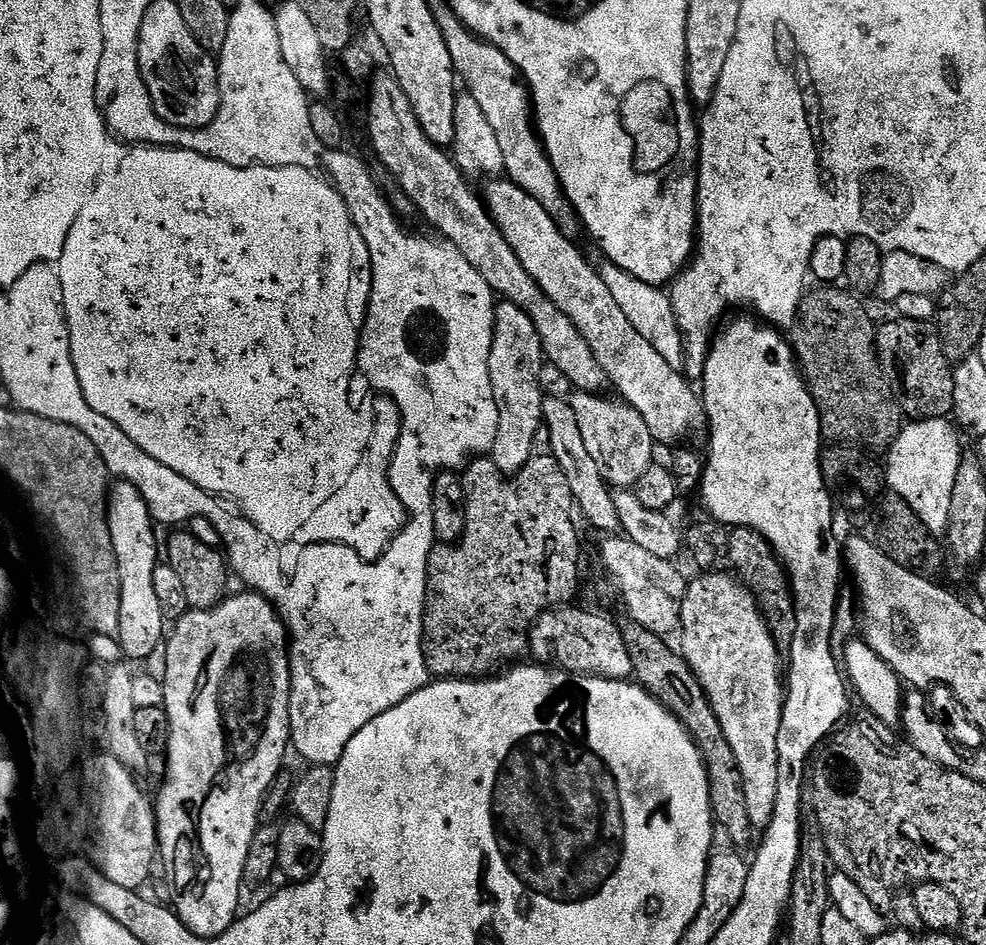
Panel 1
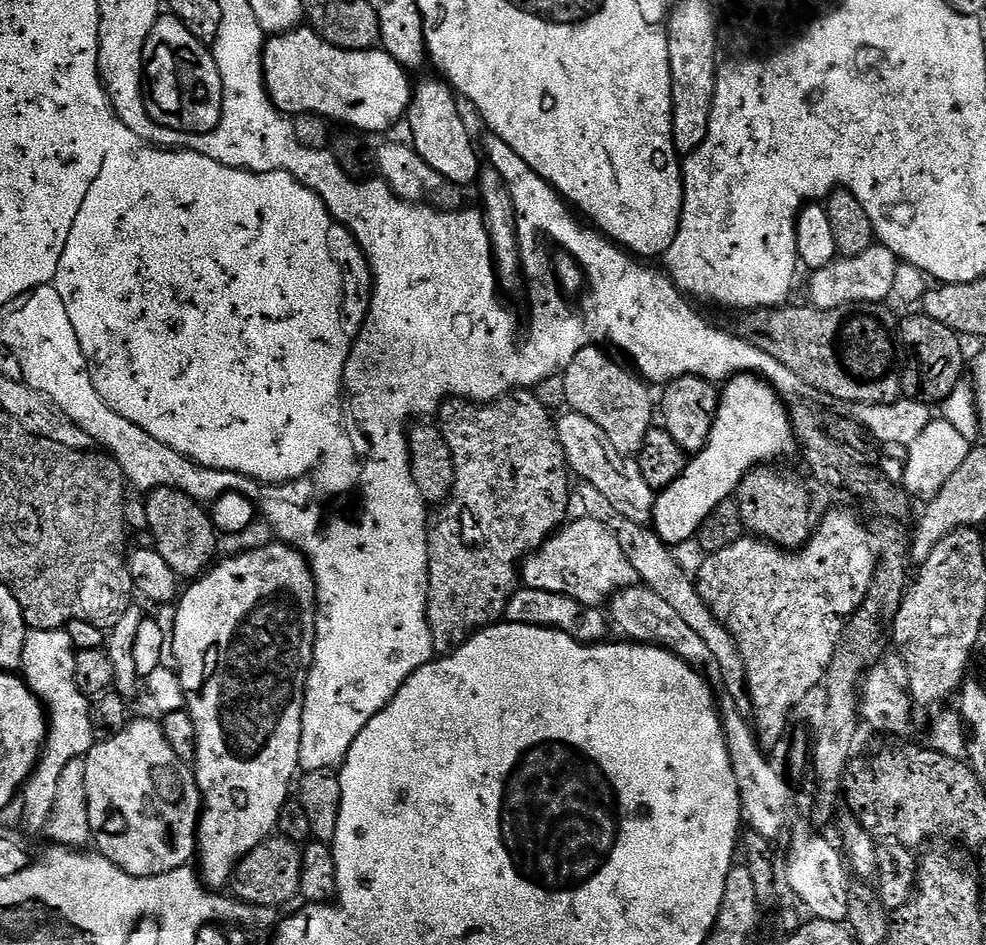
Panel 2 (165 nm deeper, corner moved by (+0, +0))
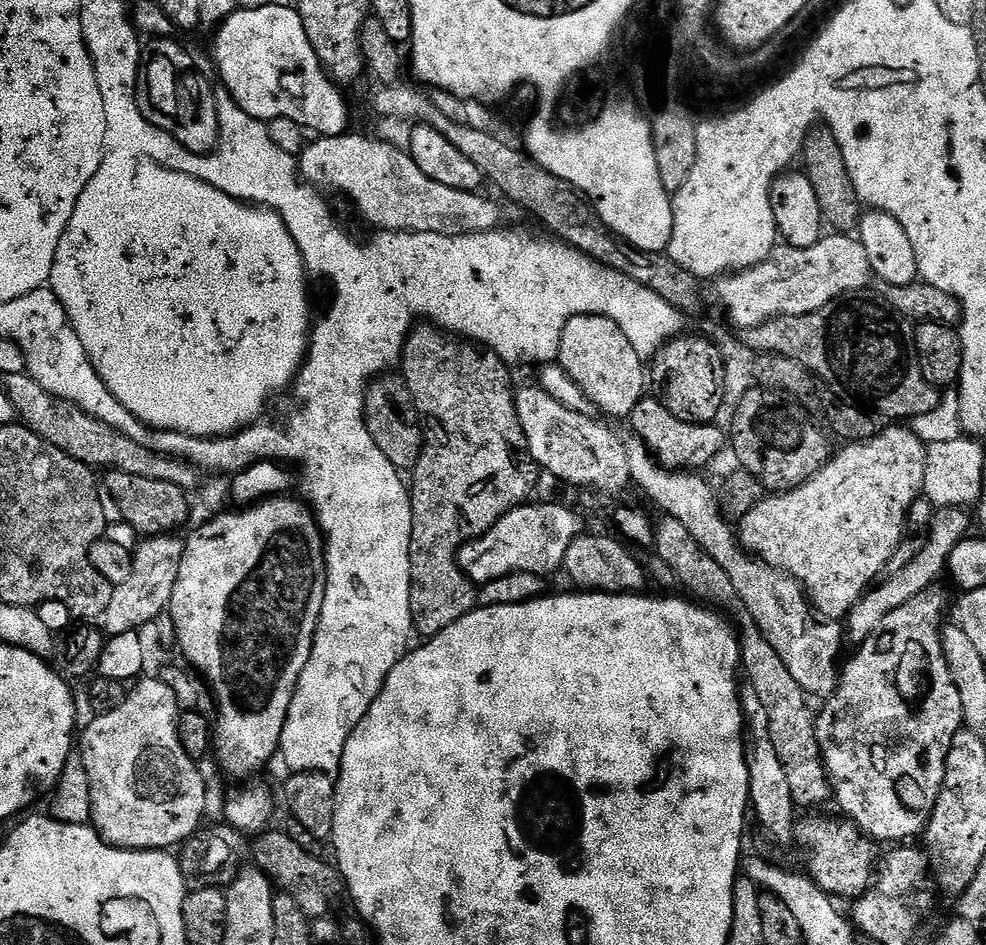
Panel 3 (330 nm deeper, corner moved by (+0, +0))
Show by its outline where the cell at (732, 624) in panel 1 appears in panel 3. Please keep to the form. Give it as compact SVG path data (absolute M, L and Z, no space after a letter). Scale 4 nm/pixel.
M888 426L885 432L884 429L877 431L863 444L850 444L841 449L806 483L789 492L765 495L738 522L740 547L756 559L765 560L771 568L791 574L824 618L847 617L873 581L883 573L886 562L890 562L894 550L906 535L910 506L924 487L928 453L926 445L908 426Z

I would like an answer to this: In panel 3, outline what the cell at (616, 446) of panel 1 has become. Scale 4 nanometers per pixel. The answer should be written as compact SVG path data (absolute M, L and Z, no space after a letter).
M575 316L566 322L558 361L565 374L584 392L593 409L608 416L631 417L634 406L646 395L646 364L630 346L626 334L605 316Z

